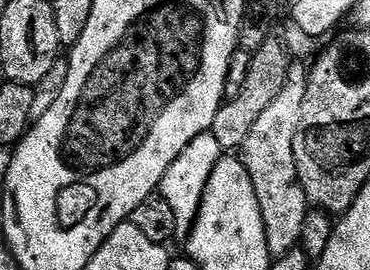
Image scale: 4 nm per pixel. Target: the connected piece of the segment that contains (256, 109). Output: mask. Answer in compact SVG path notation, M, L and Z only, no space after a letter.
M266 38L265 44L258 51L252 52L252 63L246 81L239 90L239 95L234 99L222 102L211 128L211 134L215 137L215 141L219 141L222 152L236 152L245 144L247 133L251 133L255 121L259 121L259 116L269 108L271 101L275 101L275 97L279 97L279 93L283 93L290 62L291 56L281 39Z

